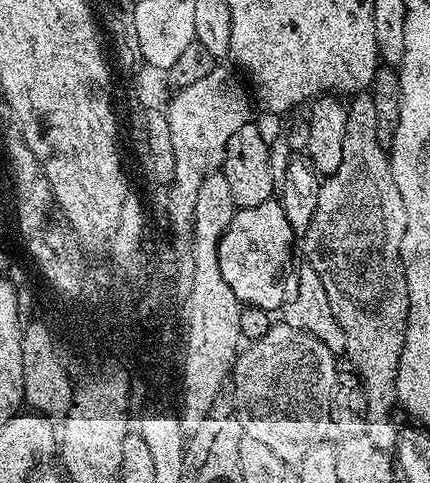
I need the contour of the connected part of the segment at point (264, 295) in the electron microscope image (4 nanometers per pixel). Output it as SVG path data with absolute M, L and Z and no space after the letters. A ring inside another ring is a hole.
M279 199L262 202L262 206L241 208L234 214L220 239L218 266L222 266L222 278L226 278L227 285L234 290L241 305L261 308L269 314L283 305L283 279L289 267L288 259L292 256L292 239L294 233L290 222L286 222Z

